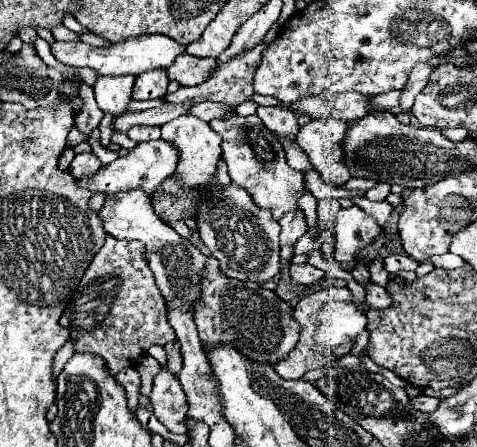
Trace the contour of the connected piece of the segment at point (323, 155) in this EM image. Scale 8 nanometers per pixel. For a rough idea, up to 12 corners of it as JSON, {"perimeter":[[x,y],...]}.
{"perimeter":[[313,118],[297,144],[323,180],[339,188],[351,174],[341,142],[347,122]]}

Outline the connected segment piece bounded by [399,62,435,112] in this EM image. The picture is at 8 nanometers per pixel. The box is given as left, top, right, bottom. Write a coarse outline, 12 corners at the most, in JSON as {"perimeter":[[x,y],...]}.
{"perimeter":[[419,62],[411,70],[401,94],[403,112],[413,106],[417,96],[429,82],[435,66]]}

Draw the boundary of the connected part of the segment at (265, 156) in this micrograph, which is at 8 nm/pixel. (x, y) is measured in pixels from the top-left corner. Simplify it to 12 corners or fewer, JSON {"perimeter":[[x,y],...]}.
{"perimeter":[[253,116],[209,124],[233,184],[277,222],[299,210],[305,174]]}

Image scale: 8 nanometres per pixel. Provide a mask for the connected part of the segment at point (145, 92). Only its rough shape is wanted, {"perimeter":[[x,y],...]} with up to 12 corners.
{"perimeter":[[163,68],[137,76],[135,100],[167,94],[167,72]]}

